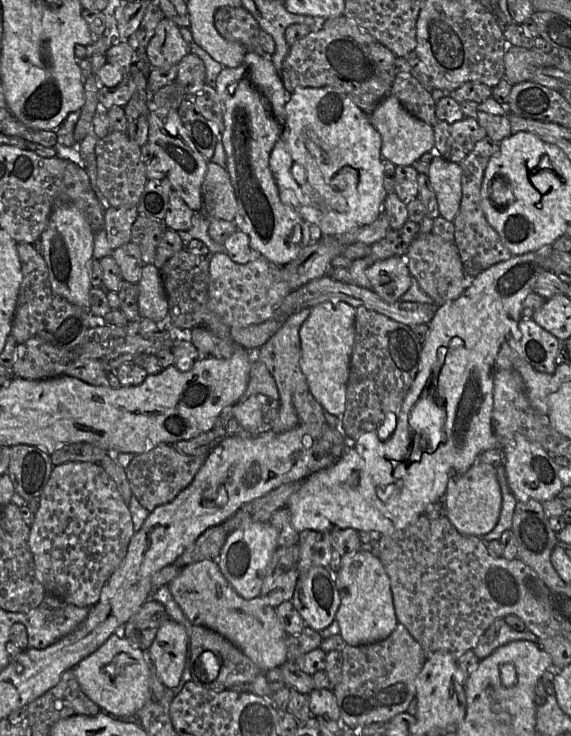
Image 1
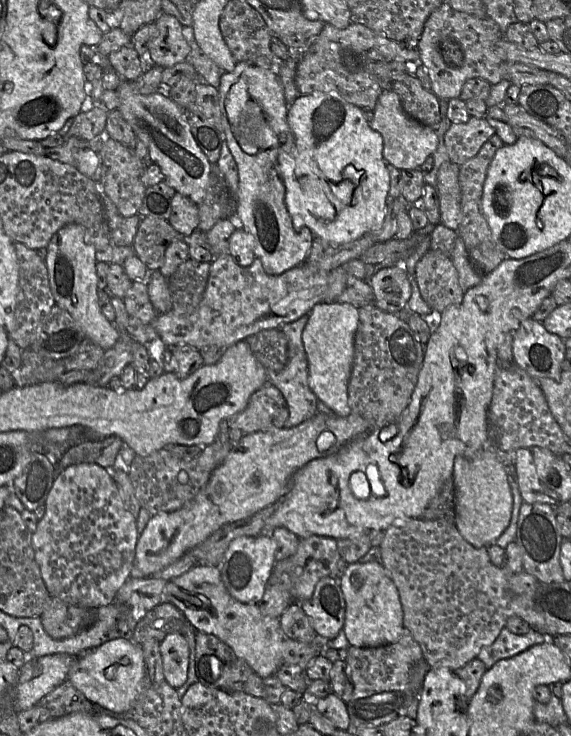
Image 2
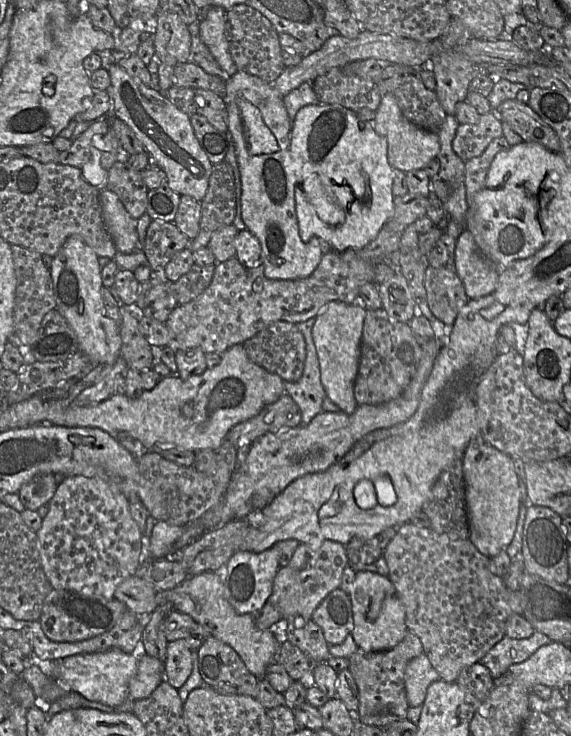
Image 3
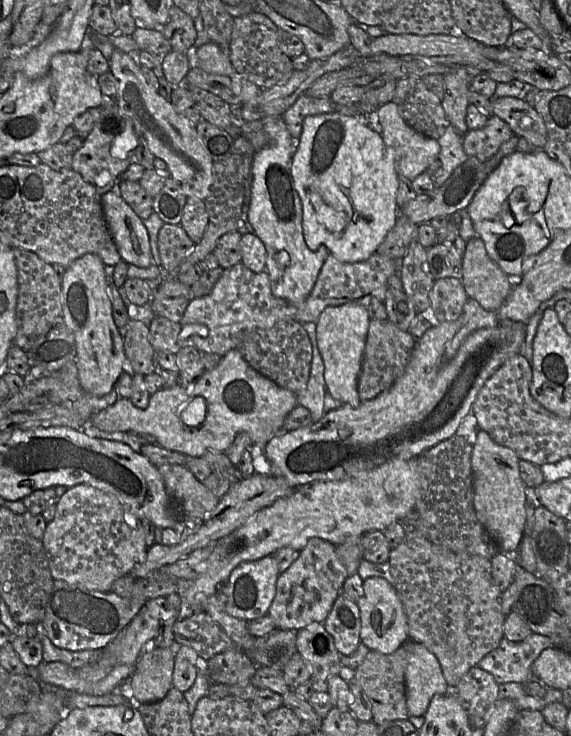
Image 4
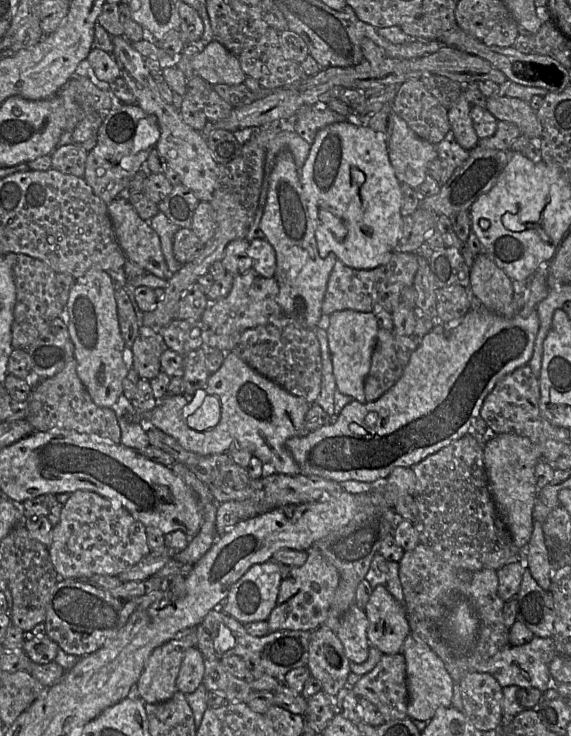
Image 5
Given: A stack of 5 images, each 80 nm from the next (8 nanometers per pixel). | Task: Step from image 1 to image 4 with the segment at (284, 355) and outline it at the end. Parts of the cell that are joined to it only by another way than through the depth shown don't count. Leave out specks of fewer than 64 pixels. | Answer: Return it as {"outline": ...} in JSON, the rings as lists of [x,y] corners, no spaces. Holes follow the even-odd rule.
{"outline":[[[306,322],[301,324],[311,341],[312,362],[307,386],[304,390],[296,393],[296,397],[298,403],[310,411],[313,422],[316,422],[326,413],[324,410],[326,394],[324,363],[317,345],[316,323]]]}

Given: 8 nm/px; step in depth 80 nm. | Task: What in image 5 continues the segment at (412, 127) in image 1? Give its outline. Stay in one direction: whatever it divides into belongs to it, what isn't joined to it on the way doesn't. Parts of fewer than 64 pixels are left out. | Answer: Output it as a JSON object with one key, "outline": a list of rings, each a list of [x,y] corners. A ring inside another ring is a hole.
{"outline":[[[393,111],[388,116],[386,143],[398,180],[418,190],[425,180],[429,163],[438,157],[435,145],[420,138]]]}

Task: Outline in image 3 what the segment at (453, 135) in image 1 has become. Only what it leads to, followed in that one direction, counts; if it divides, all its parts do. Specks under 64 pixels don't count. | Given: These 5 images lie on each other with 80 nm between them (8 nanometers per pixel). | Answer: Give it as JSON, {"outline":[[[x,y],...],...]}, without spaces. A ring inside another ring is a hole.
{"outline":[[[491,111],[481,115],[476,124],[460,124],[452,148],[463,161],[468,161],[480,156],[492,140],[501,136],[503,136],[502,121]]]}

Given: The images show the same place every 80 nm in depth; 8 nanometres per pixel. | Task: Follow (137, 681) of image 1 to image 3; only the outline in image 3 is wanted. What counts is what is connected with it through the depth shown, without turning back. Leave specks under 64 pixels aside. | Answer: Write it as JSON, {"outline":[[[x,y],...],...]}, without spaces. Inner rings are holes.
{"outline":[[[136,648],[132,653],[110,649],[104,652],[77,654],[54,661],[42,661],[33,657],[33,663],[44,674],[86,699],[118,706],[129,698],[129,681],[136,673],[141,655],[140,650]]]}

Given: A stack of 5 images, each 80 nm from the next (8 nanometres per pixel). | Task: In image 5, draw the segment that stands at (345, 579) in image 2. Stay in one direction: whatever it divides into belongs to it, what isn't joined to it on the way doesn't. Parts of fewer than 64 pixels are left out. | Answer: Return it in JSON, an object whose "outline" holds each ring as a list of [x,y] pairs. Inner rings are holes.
{"outline":[[[378,585],[373,588],[364,612],[369,622],[367,638],[370,645],[383,654],[401,653],[410,634],[404,606],[384,586]]]}

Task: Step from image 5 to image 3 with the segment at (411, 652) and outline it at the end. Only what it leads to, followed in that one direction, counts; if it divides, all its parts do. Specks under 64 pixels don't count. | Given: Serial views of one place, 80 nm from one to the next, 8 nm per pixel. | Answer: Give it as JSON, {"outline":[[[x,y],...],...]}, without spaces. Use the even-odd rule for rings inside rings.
{"outline":[[[425,653],[413,658],[405,670],[405,688],[410,707],[421,707],[429,685],[441,680]]]}

